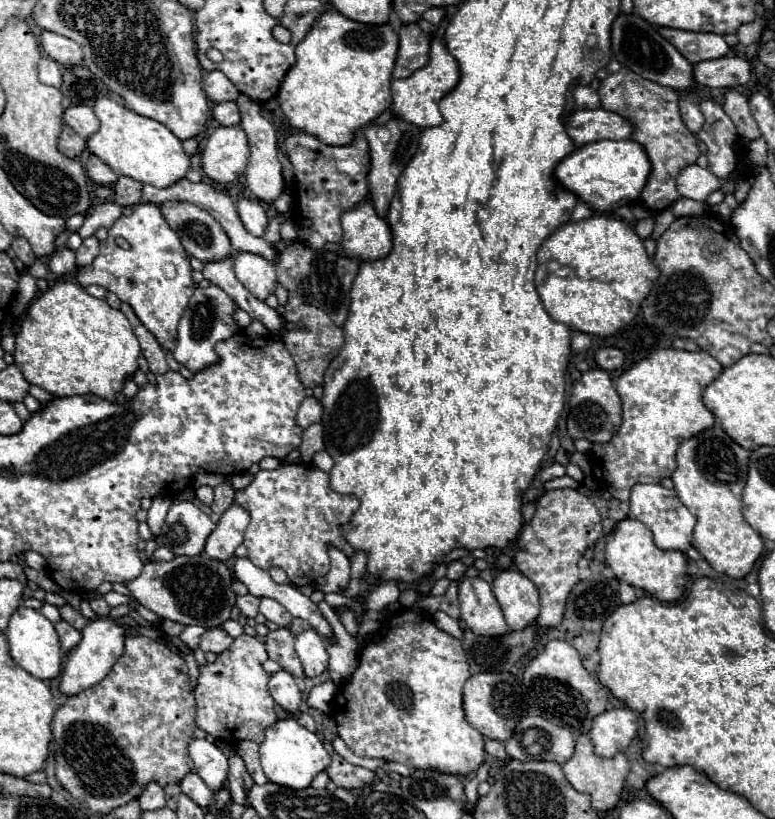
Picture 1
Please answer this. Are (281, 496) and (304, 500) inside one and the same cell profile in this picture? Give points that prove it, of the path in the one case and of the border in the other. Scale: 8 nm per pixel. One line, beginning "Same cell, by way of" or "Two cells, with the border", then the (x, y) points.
Same cell, by way of (292, 500)

